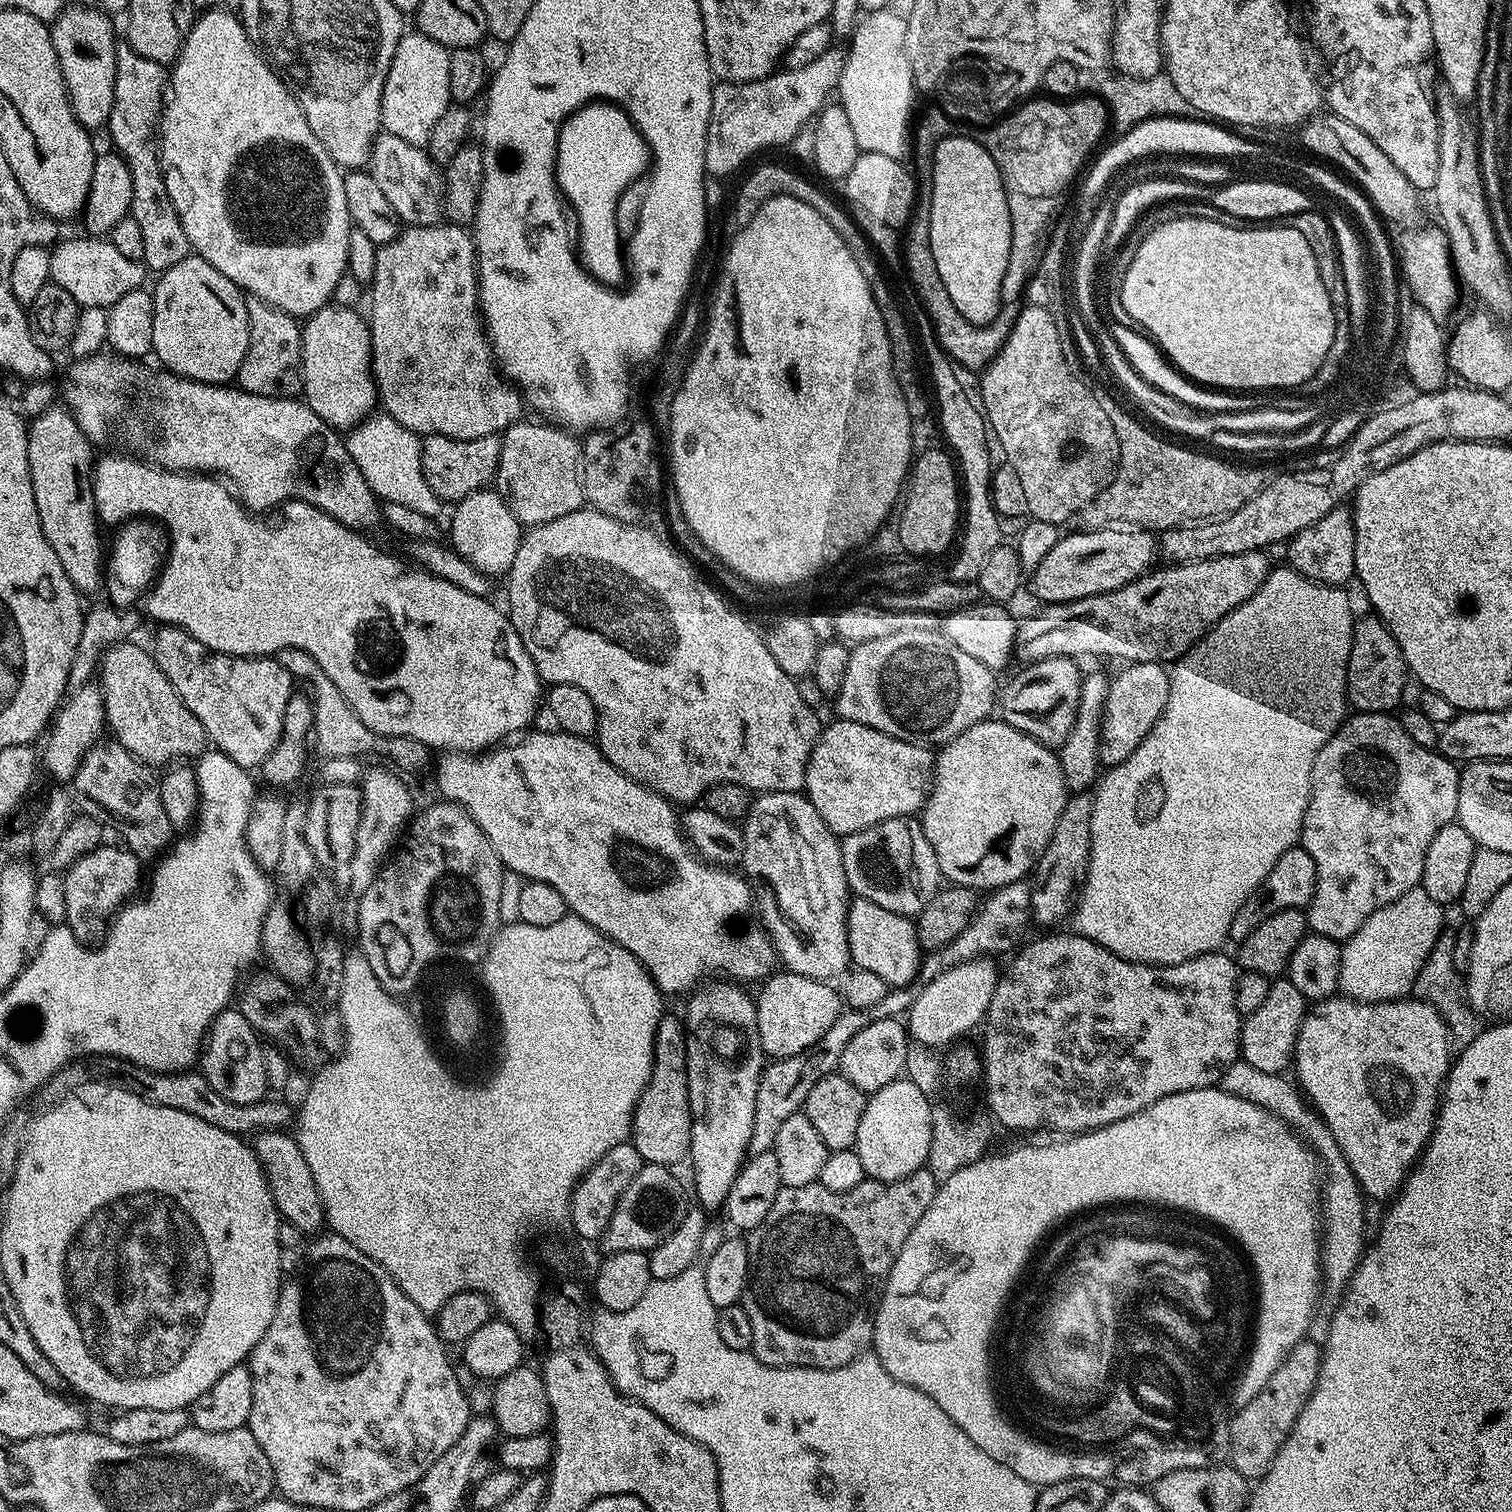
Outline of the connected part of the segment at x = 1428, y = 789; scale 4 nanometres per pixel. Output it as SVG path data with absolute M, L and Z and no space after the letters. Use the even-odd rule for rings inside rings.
M1356 712L1349 715L1339 730L1318 750L1318 758L1314 758L1312 777L1310 778L1310 798L1304 815L1304 825L1300 831L1300 844L1314 858L1316 867L1316 889L1314 898L1306 909L1309 929L1315 935L1325 936L1337 942L1345 942L1350 939L1360 926L1375 911L1382 910L1388 903L1402 898L1404 894L1417 887L1422 878L1422 866L1426 862L1426 850L1430 850L1430 842L1434 842L1434 834L1442 830L1442 826L1453 823L1456 820L1458 810L1458 786L1460 785L1461 769L1453 761L1440 755L1439 751L1418 746L1406 730L1402 730L1399 719L1387 712Z

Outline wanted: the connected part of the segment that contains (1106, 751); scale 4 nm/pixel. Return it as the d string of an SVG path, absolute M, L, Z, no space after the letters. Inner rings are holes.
M1128 662L1124 669L1108 682L1104 713L1100 719L1100 745L1098 754L1104 766L1121 764L1142 746L1146 734L1154 730L1154 722L1166 710L1166 698L1170 696L1170 672L1160 662Z

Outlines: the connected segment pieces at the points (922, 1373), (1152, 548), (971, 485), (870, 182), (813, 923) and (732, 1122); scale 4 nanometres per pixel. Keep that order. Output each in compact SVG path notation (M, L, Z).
M1217 1086L1214 1088L1203 1088L1202 1090L1190 1090L1182 1094L1170 1094L1130 1118L1119 1120L1113 1124L1107 1124L1104 1128L1097 1128L1094 1132L1085 1132L1083 1134L1073 1135L1071 1138L1060 1138L1057 1140L1060 1140L1057 1144L1040 1144L1037 1148L1016 1148L1013 1152L1006 1153L1005 1156L985 1155L983 1160L974 1162L970 1166L962 1166L962 1170L958 1170L958 1174L950 1174L950 1178L943 1180L936 1189L934 1202L930 1202L930 1206L926 1206L926 1214L922 1214L922 1218L918 1218L918 1226L914 1226L914 1230L910 1230L906 1242L902 1242L902 1250L898 1250L898 1258L890 1270L888 1280L884 1283L884 1293L880 1295L880 1302L876 1306L876 1321L874 1322L874 1334L872 1335L874 1354L882 1362L882 1366L886 1366L886 1370L891 1376L898 1378L898 1382L906 1382L906 1386L914 1386L914 1390L922 1390L922 1394L934 1398L934 1402L938 1402L938 1406L942 1406L942 1410L946 1410L946 1414L950 1414L950 1418L964 1431L966 1438L970 1438L970 1442L974 1442L974 1446L978 1446L978 1450L986 1450L986 1454L990 1454L990 1458L994 1458L994 1462L998 1462L1002 1466L1014 1470L1014 1474L1018 1474L1018 1478L1030 1482L1033 1486L1045 1486L1074 1478L1096 1479L1104 1482L1114 1472L1113 1457L1108 1457L1104 1452L1096 1452L1100 1450L1088 1450L1092 1452L1063 1452L1062 1449L1051 1448L1050 1445L1043 1444L1040 1440L1031 1440L1028 1437L1031 1435L1025 1434L1023 1431L1012 1432L1012 1428L1008 1428L1008 1424L1004 1424L1004 1419L1001 1416L996 1416L995 1410L992 1409L992 1400L988 1400L988 1387L984 1385L984 1344L988 1337L988 1324L992 1324L992 1319L994 1319L996 1300L1000 1300L1000 1296L1004 1296L1004 1288L1008 1288L1008 1280L1012 1280L1012 1272L1019 1270L1020 1260L1024 1260L1024 1255L1028 1252L1028 1244L1032 1244L1032 1240L1036 1240L1036 1236L1040 1236L1044 1224L1049 1224L1051 1220L1056 1220L1056 1216L1061 1216L1063 1212L1072 1212L1072 1208L1080 1208L1080 1204L1092 1204L1092 1200L1108 1200L1108 1196L1160 1196L1160 1200L1172 1200L1172 1204L1184 1204L1184 1208L1196 1208L1196 1212L1204 1212L1204 1216L1212 1216L1212 1220L1220 1220L1220 1224L1228 1224L1228 1228L1232 1228L1232 1232L1236 1232L1236 1236L1240 1236L1240 1240L1244 1240L1244 1244L1248 1244L1248 1252L1252 1252L1252 1260L1256 1260L1256 1268L1260 1268L1260 1276L1264 1276L1264 1288L1272 1288L1272 1292L1264 1292L1264 1316L1260 1316L1260 1344L1256 1344L1256 1356L1252 1356L1252 1368L1248 1368L1248 1376L1244 1376L1244 1388L1240 1388L1240 1404L1244 1405L1244 1407L1261 1392L1266 1386L1266 1382L1270 1382L1270 1374L1274 1374L1274 1370L1278 1370L1280 1363L1292 1353L1293 1346L1307 1337L1308 1328L1312 1325L1313 1316L1315 1316L1318 1305L1321 1303L1322 1291L1322 1269L1320 1267L1320 1253L1322 1251L1322 1165L1316 1153L1308 1147L1307 1143L1292 1131L1292 1128L1286 1121L1276 1117L1274 1112L1268 1112L1262 1106L1258 1106L1241 1096L1235 1096L1229 1092L1225 1092L1223 1087Z
M1103 528L1097 532L1072 532L1061 535L1057 544L1030 572L1032 592L1044 604L1061 604L1110 590L1118 590L1131 580L1137 580L1153 567L1152 559L1158 556L1158 540L1153 533L1143 530L1121 530L1120 528Z
M950 363L934 365L932 380L936 383L934 404L935 407L936 404L940 407L939 431L945 441L948 439L947 447L958 465L962 492L966 497L966 515L962 520L962 535L958 540L960 553L952 564L950 576L951 579L961 582L972 582L977 579L983 563L990 557L991 552L1002 544L1001 517L996 516L996 508L992 505L994 471L990 466L989 451L986 450L986 417L979 407L969 401L961 386L958 386L958 380L954 378Z
M861 152L854 162L850 174L842 181L844 192L852 206L866 210L878 222L886 222L886 226L897 230L903 229L912 219L912 207L916 205L918 185L913 173L904 169L905 165L894 158L886 158L886 154Z
M765 792L757 795L742 821L742 827L742 872L752 885L754 908L758 913L759 923L772 939L779 963L787 971L802 974L806 978L835 981L835 976L839 977L849 967L852 958L848 949L850 889L846 882L840 840L836 833L830 830L830 826L826 826L822 814L814 810L807 795L799 792Z
M708 982L687 997L686 1015L686 1090L690 1102L690 1146L687 1159L692 1160L692 1184L696 1187L699 1207L723 1209L726 1196L738 1178L748 1156L750 1134L754 1130L754 1110L758 1098L758 1082L766 1067L762 1042L758 1038L756 1002L736 982Z

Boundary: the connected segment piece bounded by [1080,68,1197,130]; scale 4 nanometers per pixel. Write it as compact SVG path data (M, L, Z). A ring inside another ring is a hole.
M1080 68L1080 93L1099 94L1110 109L1111 123L1117 124L1120 130L1127 130L1138 123L1146 122L1148 119L1158 119L1160 116L1192 118L1197 115L1194 106L1190 106L1190 102L1186 102L1186 98L1182 98L1182 94L1174 87L1174 82L1170 82L1167 74L1141 80L1121 78L1116 74L1100 75L1104 74Z

